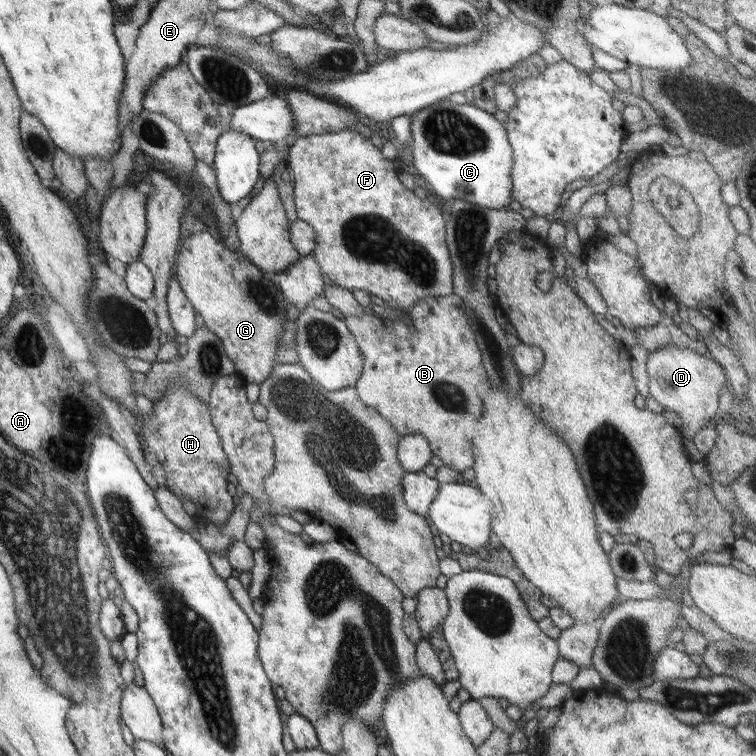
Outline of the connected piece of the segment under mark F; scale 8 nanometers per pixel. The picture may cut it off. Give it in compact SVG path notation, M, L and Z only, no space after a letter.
M343 129L336 133L307 134L307 136L301 136L291 142L289 151L287 151L286 164L292 174L291 182L294 183L293 202L297 219L306 222L315 232L315 248L311 255L319 265L326 280L331 280L333 284L349 291L352 288L357 288L357 290L366 292L369 295L373 294L373 296L381 298L386 306L396 310L411 309L415 303L423 299L452 293L452 268L444 240L445 224L443 216L441 216L441 210L437 210L437 206L433 206L427 200L421 200L421 197L413 193L413 190L401 185L401 182L397 179L399 170L395 170L392 161L385 159L370 139L351 129Z

